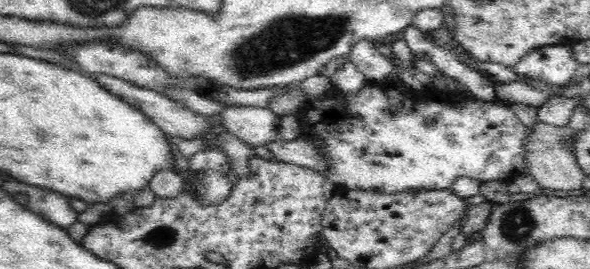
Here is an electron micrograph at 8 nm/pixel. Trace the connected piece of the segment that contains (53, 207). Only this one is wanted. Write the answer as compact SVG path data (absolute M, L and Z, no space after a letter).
M17 185L17 193L25 193L29 197L27 201L27 209L41 213L47 221L62 228L71 227L77 223L77 215L67 197L47 191L47 189L39 189L39 187L25 187L25 185Z

